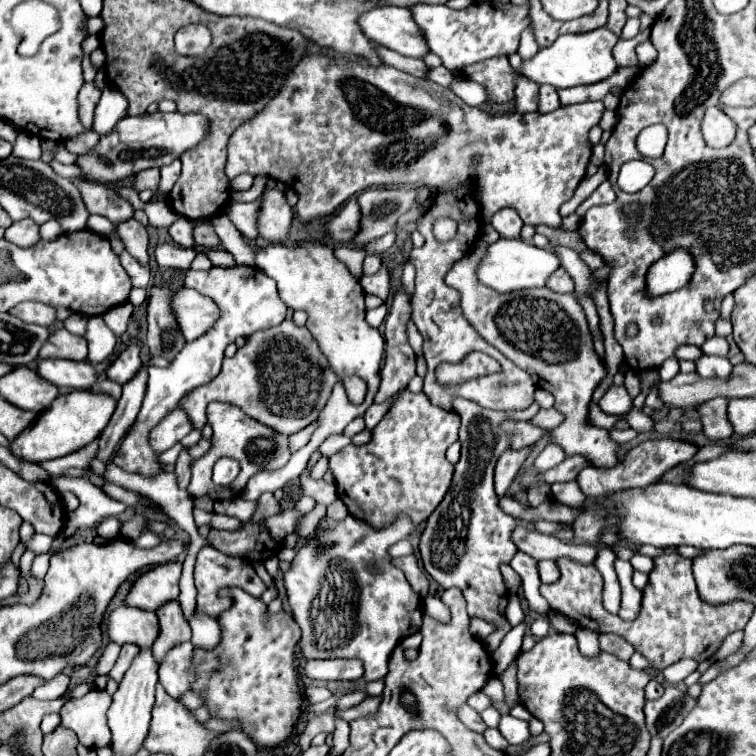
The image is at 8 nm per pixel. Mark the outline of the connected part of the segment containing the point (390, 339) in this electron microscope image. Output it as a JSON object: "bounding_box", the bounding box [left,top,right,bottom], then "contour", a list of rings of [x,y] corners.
{"bounding_box":[376,286,416,402],"contour":[[[404,286],[398,288],[398,292],[392,298],[392,306],[390,312],[386,316],[386,330],[384,330],[384,338],[386,338],[386,358],[384,358],[384,366],[380,370],[380,390],[376,394],[376,402],[388,400],[390,396],[394,396],[396,392],[400,392],[408,386],[408,382],[416,376],[416,354],[412,350],[412,346],[408,344],[408,334],[406,334],[406,326],[412,320],[412,304],[410,304],[410,296],[406,294]]]}

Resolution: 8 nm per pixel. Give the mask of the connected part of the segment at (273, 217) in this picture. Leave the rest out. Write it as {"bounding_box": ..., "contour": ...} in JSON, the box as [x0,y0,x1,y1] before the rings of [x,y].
{"bounding_box":[258,188,294,244],"contour":[[[276,188],[264,190],[260,220],[258,220],[260,236],[272,244],[286,242],[292,218],[294,218],[294,210],[288,206],[284,192]]]}

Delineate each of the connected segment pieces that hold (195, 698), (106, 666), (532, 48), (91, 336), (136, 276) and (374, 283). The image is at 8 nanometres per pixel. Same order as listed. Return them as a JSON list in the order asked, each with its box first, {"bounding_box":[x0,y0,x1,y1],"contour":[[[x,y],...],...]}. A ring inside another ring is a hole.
[{"bounding_box":[180,692,204,710],"contour":[[[186,692],[184,696],[182,696],[182,700],[180,700],[186,708],[190,708],[190,710],[194,710],[194,708],[200,708],[202,704],[204,704],[204,698],[202,698],[202,694],[198,694],[198,692]]]},{"bounding_box":[96,642,122,674],"contour":[[[114,642],[104,648],[104,652],[102,652],[100,660],[98,660],[98,666],[96,666],[96,672],[98,672],[98,674],[108,674],[108,672],[112,670],[112,666],[114,666],[118,654],[120,654],[120,648],[122,648],[122,646],[118,646],[118,644],[114,644]]]},{"bounding_box":[518,32,538,60],"contour":[[[524,32],[522,38],[520,38],[520,48],[518,48],[518,54],[522,60],[530,60],[534,54],[538,52],[538,44],[534,40],[534,36],[530,32]]]},{"bounding_box":[86,316,116,362],"contour":[[[94,316],[88,320],[86,340],[88,340],[88,360],[90,362],[102,362],[104,358],[108,358],[116,344],[116,336],[106,326],[102,316]]]},{"bounding_box":[120,252,152,288],"contour":[[[124,252],[120,256],[120,260],[122,260],[122,266],[124,266],[124,270],[128,272],[128,276],[132,280],[132,286],[134,288],[146,288],[148,280],[152,278],[152,272],[148,268],[140,268],[140,264],[136,264],[136,260],[132,260],[128,256],[128,252]]]},{"bounding_box":[360,266,389,301],"contour":[[[386,266],[380,268],[378,274],[372,274],[372,276],[362,276],[360,278],[360,284],[364,288],[366,294],[374,294],[374,296],[380,296],[384,301],[389,295],[389,270]]]}]

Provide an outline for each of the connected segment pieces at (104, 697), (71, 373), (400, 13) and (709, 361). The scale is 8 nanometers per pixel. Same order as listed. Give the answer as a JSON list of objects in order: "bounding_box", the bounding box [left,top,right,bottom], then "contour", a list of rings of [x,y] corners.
[{"bounding_box":[60,690,112,748],"contour":[[[90,690],[78,700],[70,700],[60,710],[60,726],[76,732],[78,740],[88,748],[110,746],[110,728],[106,724],[106,710],[112,696],[106,690]]]},{"bounding_box":[38,358,96,388],"contour":[[[40,358],[38,374],[58,388],[90,388],[96,382],[96,372],[90,364],[62,358]]]},{"bounding_box":[360,6,430,58],"contour":[[[384,6],[360,16],[360,26],[368,38],[394,52],[424,58],[430,48],[408,8]]]},{"bounding_box":[696,354,732,378],"contour":[[[702,354],[696,360],[696,372],[702,378],[724,378],[724,376],[728,376],[728,372],[732,372],[732,364],[728,358]]]}]

